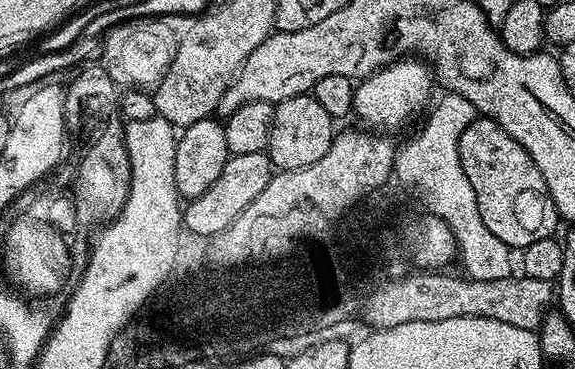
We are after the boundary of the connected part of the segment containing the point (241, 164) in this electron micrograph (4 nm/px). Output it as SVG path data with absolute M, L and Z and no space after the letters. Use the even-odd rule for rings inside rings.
M266 152L228 156L225 167L221 170L221 175L217 175L213 187L209 187L205 195L197 195L186 202L181 213L186 232L188 229L193 236L203 237L202 239L216 237L233 223L233 219L237 219L237 215L241 215L241 211L245 211L245 207L249 207L249 203L253 203L253 199L257 199L257 195L261 195L261 191L265 191L265 187L269 187L272 175L271 158Z

